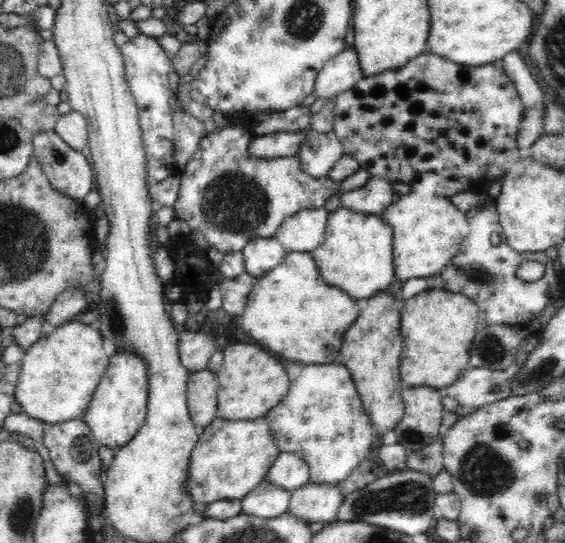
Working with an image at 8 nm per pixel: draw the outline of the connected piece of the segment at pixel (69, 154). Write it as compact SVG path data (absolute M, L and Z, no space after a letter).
M54 130L36 133L32 141L34 142L33 154L39 160L43 174L47 176L52 188L77 201L82 201L87 193L93 190L95 183L91 163L82 152L69 147Z

